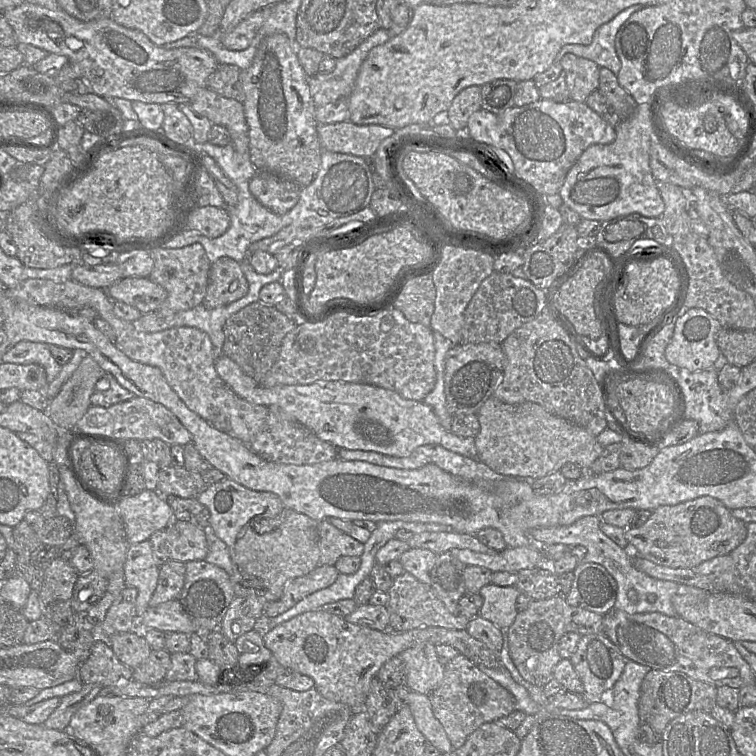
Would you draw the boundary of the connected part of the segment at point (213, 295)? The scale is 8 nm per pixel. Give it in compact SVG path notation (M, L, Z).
M223 256L211 264L202 304L213 309L239 300L247 293L248 281L242 270L242 263Z

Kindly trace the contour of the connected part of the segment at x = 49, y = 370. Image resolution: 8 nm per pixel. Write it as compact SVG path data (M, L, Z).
M20 341L2 357L2 362L14 364L39 364L46 371L47 383L51 383L60 373L62 366L50 353L50 344Z

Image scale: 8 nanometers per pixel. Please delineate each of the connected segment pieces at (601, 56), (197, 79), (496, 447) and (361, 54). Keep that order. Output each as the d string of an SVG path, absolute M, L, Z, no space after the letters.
M637 4L618 13L612 20L595 31L589 45L567 44L563 46L554 62L560 62L565 54L572 53L595 62L599 67L608 68L617 75L621 69L621 62L615 49L616 34L627 19L642 8L642 5Z
M25 1L17 7L7 8L4 11L6 19L8 20L9 24L12 26L15 32L18 44L33 45L43 50L46 50L48 53L55 53L66 56L69 59L69 63L74 65L79 70L79 73L82 75L83 79L90 86L91 91L102 97L118 97L130 100L132 102L139 101L144 103L156 103L156 104L190 103L199 90L207 87L209 76L216 70L216 68L219 65L214 55L210 53L208 50L199 47L180 47L180 48L165 49L163 46L158 46L154 44L143 32L137 29L130 29L121 26L117 24L112 18L103 18L99 20L92 20L85 22L69 15L62 9L50 10L43 6L32 4Z
M492 395L481 406L477 416L480 423L480 431L475 437L477 459L494 472L504 476L525 478L527 481L535 480L560 471L566 463L573 463L587 470L604 449L596 437L582 427L548 413L539 404L533 402L506 404Z
M380 28L350 54L337 59L336 67L331 73L318 73L309 77L310 93L315 105L322 107L348 97L355 87L359 70L369 52L388 40L387 30Z

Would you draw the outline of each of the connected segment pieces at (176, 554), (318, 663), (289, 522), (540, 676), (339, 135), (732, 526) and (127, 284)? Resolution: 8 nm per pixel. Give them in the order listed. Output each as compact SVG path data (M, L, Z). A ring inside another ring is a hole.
M173 519L165 532L171 560L186 563L204 560L207 556L208 543L204 529L187 521Z
M324 610L309 611L277 625L263 636L265 646L272 652L272 659L290 671L311 677L316 690L326 699L343 703L353 711L363 710L370 683L377 676L382 665L403 651L423 642L434 645L447 644L453 646L460 654L466 656L477 666L497 668L501 664L499 655L490 650L483 642L473 638L466 630L446 629L443 627L420 627L405 632L378 631L348 622L345 618Z
M225 478L206 486L197 499L210 512L210 529L228 546L235 596L257 596L266 602L277 601L288 581L305 576L319 566L318 522L309 516L288 509L287 518L276 530L264 534L255 532L256 521L276 517L285 508L275 493L255 491Z
M562 595L533 600L524 611L517 613L508 629L509 654L520 675L531 684L543 687L553 677L553 670L562 659L558 649L560 638L568 632L581 636L602 633L603 616L569 605Z
M351 121L319 124L318 137L323 149L331 152L351 154L359 157L373 156L380 143L393 135L394 129L378 124L357 125Z
M711 496L698 497L696 499L685 501L677 505L660 506L656 508L654 511L652 511L650 517L642 526L640 526L639 528L626 528L624 531L624 538L632 546L634 550L634 555L636 557L641 557L656 565L670 568L695 568L700 564L702 564L703 562L711 560L715 557L729 555L734 549L736 549L739 545L741 545L744 542L746 536L747 536L746 523L735 518L732 515L731 510L729 510L723 503L721 503L720 501Z
M122 277L108 288L108 296L113 301L122 301L142 313L157 310L167 298L167 290L149 277Z

